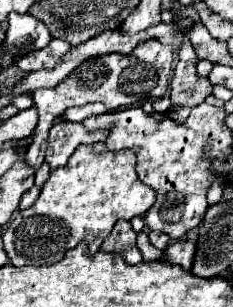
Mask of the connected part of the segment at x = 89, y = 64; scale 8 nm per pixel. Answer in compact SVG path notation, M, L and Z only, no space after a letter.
M147 40L139 44L131 54L105 54L99 58L89 58L87 62L79 64L63 82L55 88L41 88L37 90L35 102L39 110L39 124L35 128L33 142L27 150L27 162L37 170L47 152L47 136L53 126L53 120L61 116L71 106L83 106L87 102L101 102L107 110L117 110L123 106L139 106L147 100L157 100L167 92L169 76L173 66L173 48L161 44L159 40Z

